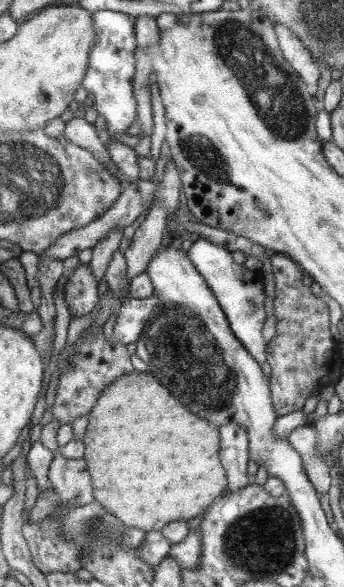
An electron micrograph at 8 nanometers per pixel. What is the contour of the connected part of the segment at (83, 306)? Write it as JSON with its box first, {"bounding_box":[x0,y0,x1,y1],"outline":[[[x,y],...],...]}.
{"bounding_box":[64,264,99,319],"outline":[[[79,264],[67,277],[64,287],[64,302],[71,319],[88,314],[99,300],[97,282],[88,265]]]}

